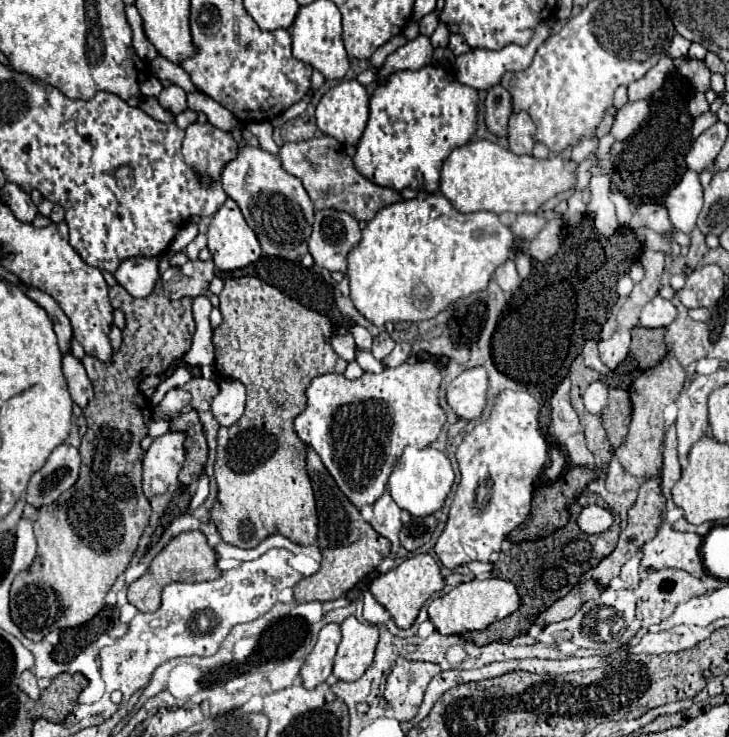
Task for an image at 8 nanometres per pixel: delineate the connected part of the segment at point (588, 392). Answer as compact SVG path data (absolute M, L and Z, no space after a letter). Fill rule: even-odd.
M596 381L585 390L583 401L585 408L592 414L601 413L604 408L604 393L608 393L606 388L602 388L602 382Z

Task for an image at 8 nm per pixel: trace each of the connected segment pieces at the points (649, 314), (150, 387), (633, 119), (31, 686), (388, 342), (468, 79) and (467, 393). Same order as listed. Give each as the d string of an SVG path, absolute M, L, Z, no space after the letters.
M653 297L643 309L641 309L641 325L655 329L655 327L667 327L669 323L673 323L677 317L677 309L671 301L663 299L663 297Z
M165 371L161 373L161 375L147 377L144 380L142 380L139 384L141 394L143 394L146 397L150 397L155 391L155 389L158 387L158 385L165 379L166 375L167 372Z
M651 99L645 101L633 101L623 105L617 115L615 115L615 123L613 123L613 135L615 139L627 139L651 113Z
M25 671L21 677L19 677L19 687L31 697L31 699L39 699L41 695L41 689L37 687L37 679L31 671Z
M381 331L381 333L373 339L373 349L371 349L371 353L373 353L375 359L383 359L383 357L387 357L387 355L393 351L393 347L395 347L395 341L391 339L391 335L389 335L387 331Z
M541 23L537 27L537 33L535 37L531 39L531 43L527 47L519 47L519 45L505 45L503 49L499 51L489 51L489 49L471 49L469 53L463 53L455 59L455 71L457 71L457 79L467 85L467 87L473 87L477 91L483 91L483 89L491 89L493 85L497 85L501 81L501 77L507 73L507 71L523 71L531 65L533 61L533 55L537 51L537 47L547 39L549 35L549 25L547 23Z
M485 367L463 371L447 389L447 403L461 419L479 419L487 405L489 377Z

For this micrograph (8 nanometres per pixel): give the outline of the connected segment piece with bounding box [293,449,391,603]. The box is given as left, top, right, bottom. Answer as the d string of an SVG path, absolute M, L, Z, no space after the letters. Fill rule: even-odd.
M311 449L307 455L307 471L313 483L315 491L315 501L317 501L317 515L319 515L319 537L317 545L323 553L321 569L311 575L301 579L293 591L295 591L295 601L297 603L307 603L307 601L331 601L347 593L357 581L361 581L367 573L371 573L383 557L389 555L391 545L381 537L359 513L359 509L337 489L337 483L321 463L319 455Z

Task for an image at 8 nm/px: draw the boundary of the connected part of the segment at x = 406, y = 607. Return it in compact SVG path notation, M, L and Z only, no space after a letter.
M423 553L423 555L415 555L415 557L405 559L399 567L393 567L389 573L379 575L371 583L369 591L391 613L391 617L397 623L399 629L409 629L415 623L415 619L417 619L419 609L423 607L423 603L435 591L441 591L443 587L445 587L445 579L443 579L443 585L441 585L441 573L439 573L437 561L431 555Z

